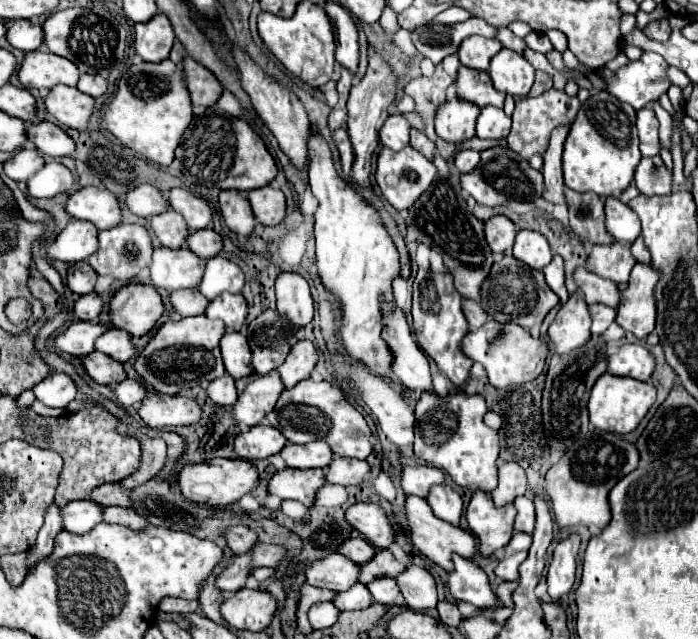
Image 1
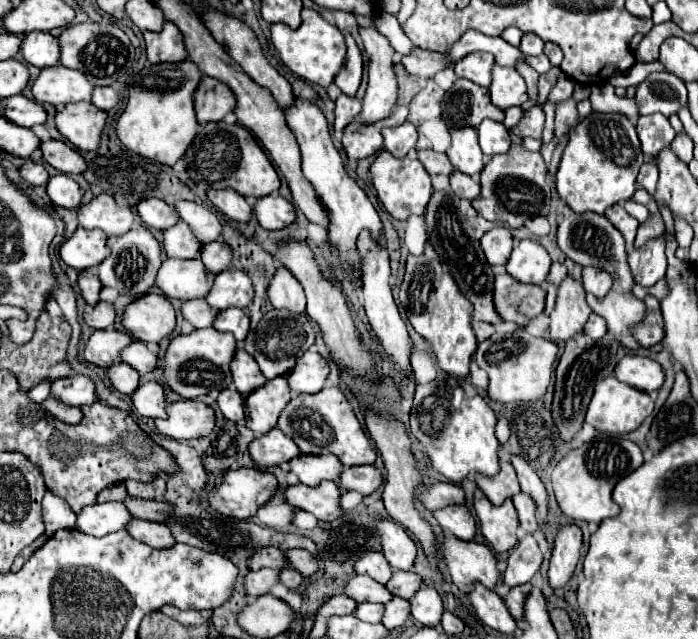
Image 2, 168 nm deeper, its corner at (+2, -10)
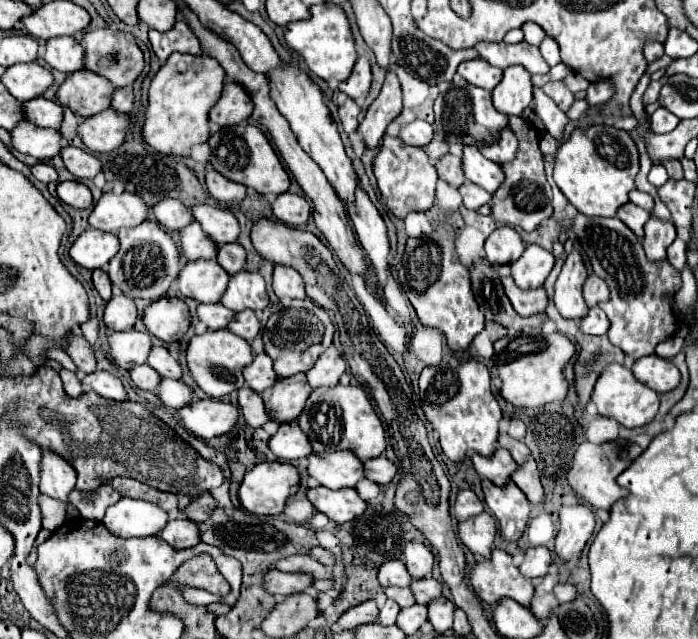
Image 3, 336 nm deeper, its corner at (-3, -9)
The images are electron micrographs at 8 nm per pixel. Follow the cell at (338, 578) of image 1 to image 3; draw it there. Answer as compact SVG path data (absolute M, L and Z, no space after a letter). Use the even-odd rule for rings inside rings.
M383 587L383 593L389 599L393 599L399 607L409 607L409 605L415 603L413 601L413 595L411 595L411 591L407 587L405 589L401 589L401 587Z

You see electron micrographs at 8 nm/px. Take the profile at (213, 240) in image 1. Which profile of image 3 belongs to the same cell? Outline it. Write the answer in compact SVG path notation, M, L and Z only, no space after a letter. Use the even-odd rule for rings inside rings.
M227 243L221 245L217 251L217 263L229 273L237 273L243 269L245 265L245 249L239 243Z

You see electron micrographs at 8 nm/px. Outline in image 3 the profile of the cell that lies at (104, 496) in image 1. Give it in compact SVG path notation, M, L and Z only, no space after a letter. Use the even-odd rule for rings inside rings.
M203 493L201 497L197 497L197 499L191 501L191 505L185 509L185 517L189 521L193 521L193 523L201 523L201 521L205 521L209 517L209 513L213 511L213 507L215 507L213 497L209 493Z

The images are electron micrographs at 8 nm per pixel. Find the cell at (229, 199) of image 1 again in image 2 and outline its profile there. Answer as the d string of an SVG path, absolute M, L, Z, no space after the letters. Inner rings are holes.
M208 188L208 200L216 206L216 210L226 214L230 220L250 220L252 216L250 204L244 200L244 196L236 194L236 190Z

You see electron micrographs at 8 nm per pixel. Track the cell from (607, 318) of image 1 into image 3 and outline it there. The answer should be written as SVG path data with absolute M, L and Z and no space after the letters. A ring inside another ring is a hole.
M591 307L587 317L581 319L581 331L589 335L605 335L609 329L609 319L599 307Z

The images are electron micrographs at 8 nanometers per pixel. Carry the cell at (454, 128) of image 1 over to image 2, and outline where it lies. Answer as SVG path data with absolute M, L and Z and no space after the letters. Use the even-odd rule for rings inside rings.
M476 128L452 130L450 134L452 134L452 146L446 154L448 154L452 166L472 178L478 178L480 170L484 168L484 154L478 146Z

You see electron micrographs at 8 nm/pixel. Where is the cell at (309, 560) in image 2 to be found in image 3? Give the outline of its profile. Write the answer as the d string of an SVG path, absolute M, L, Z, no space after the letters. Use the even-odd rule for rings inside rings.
M313 547L313 549L309 551L309 555L311 555L315 561L319 561L319 563L323 563L323 565L327 565L327 567L333 567L333 563L335 563L335 557L333 557L327 549L323 549L323 547Z

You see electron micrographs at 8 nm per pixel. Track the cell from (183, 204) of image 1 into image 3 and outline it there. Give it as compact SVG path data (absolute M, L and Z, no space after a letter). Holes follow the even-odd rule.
M195 205L193 209L195 221L201 223L203 231L217 243L233 243L239 235L239 223L229 209L219 209L211 205Z

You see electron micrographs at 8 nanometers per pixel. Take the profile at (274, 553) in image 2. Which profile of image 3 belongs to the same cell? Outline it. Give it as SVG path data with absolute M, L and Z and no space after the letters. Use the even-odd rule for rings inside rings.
M291 555L285 559L279 559L275 565L275 569L279 571L295 571L295 573L307 573L315 579L331 579L331 569L317 563L315 559L311 559L309 555Z

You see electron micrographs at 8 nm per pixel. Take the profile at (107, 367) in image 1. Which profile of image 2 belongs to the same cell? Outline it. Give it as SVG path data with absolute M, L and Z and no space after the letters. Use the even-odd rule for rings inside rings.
M114 364L108 368L108 376L114 384L114 388L122 394L132 394L140 384L140 374L132 370L128 364Z

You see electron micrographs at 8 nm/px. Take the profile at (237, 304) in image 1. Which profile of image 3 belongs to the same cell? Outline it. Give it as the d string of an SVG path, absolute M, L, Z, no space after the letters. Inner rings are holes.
M245 309L241 313L235 313L235 317L231 319L231 323L227 325L227 329L247 341L253 341L253 337L259 333L259 319L255 315L255 311Z

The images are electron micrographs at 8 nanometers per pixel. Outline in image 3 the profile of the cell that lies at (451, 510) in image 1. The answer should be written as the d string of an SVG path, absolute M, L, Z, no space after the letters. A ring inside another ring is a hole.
M485 511L479 515L473 515L465 521L459 521L459 539L475 555L489 557L489 553L493 549L495 533L497 533L495 519Z

